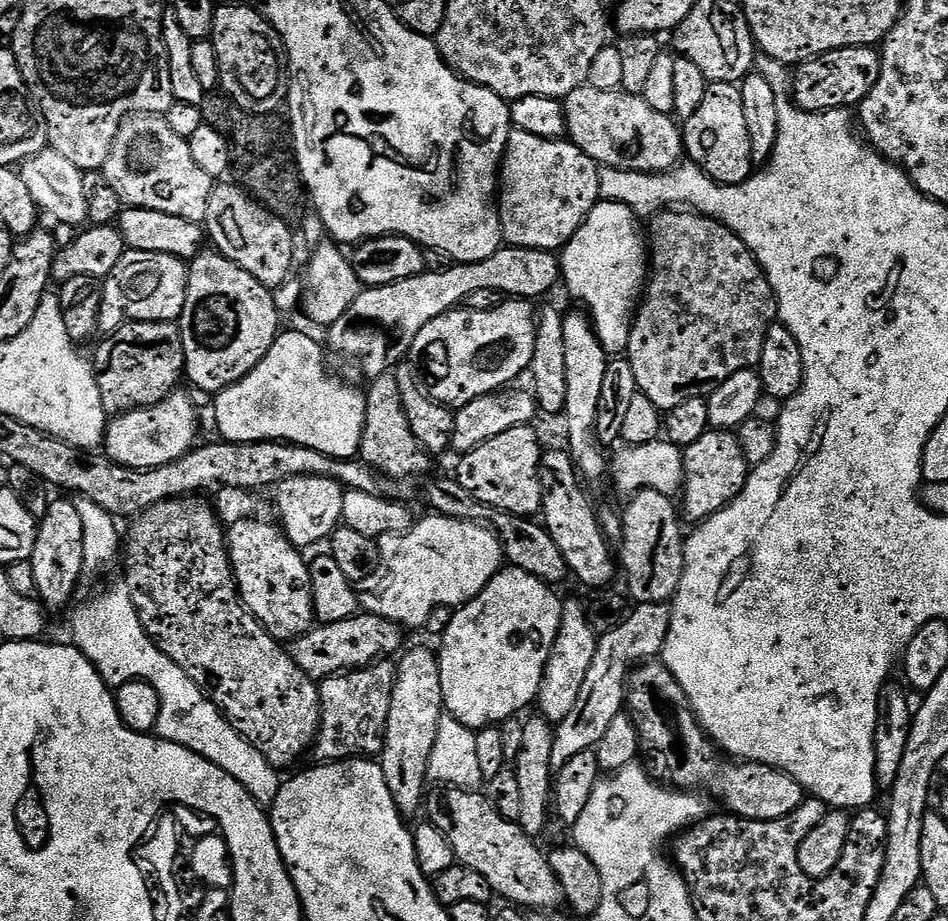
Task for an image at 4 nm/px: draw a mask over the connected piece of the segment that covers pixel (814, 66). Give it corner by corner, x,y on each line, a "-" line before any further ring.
875,47
839,48
805,60
792,78
792,99
804,112
831,112
837,108
859,106
874,90
880,77
880,53

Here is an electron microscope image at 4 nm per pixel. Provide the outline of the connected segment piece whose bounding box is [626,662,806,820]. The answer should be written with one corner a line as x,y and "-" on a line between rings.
645,662
633,668
627,682
626,708
632,713
634,724
638,726
643,763
652,779
661,785
671,786
676,790
699,790
709,797
712,795
728,807
725,809
731,815
742,820
781,820
794,814
794,810
798,810
798,806
802,806
806,799
804,788
793,776
786,774
783,768
758,764
754,760
741,762
725,755
700,725
682,686
678,684
678,678
674,678
674,674
664,663

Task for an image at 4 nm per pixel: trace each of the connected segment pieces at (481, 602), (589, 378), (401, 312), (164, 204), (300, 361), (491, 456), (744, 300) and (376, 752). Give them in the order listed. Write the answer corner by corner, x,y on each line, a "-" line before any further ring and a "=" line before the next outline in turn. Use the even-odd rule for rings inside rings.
513,566
505,567
492,581
482,589
467,604
455,609
451,613
452,621
448,624
448,629
444,632
444,645
438,648
440,657
440,677
442,678
442,688
444,694
444,706
447,715
453,720
462,722
467,728
479,730
489,726
503,725
503,720
511,718
515,712
520,712
528,703
535,701
540,695
540,683
546,670
546,662
550,658
550,650
554,646
554,638
558,638
558,626
562,618
562,600
556,597
553,589
547,583
539,580
534,574
527,573
526,570
=
587,311
567,313
563,322
563,340
566,342
567,402
564,418
568,432
568,451
577,471
588,483
596,482
607,475
610,464
605,451
600,447
595,434
598,406
602,396
602,385
606,376
610,354
599,339
=
502,246
490,254
490,258
478,262
453,262
441,272
425,270
414,278
390,282
390,286
364,288
350,310
327,329
326,344
338,355
357,360
368,378
383,376
391,373
409,355
414,338
422,334
422,326
463,305
470,294
478,290
498,290
505,297
532,302
535,296
546,295
561,280
560,257
556,252
=
135,112
133,116
127,116
120,123
120,129
114,138
114,146
110,146
110,154
102,171
124,206
174,214
198,225
203,225
208,219
214,178
206,174
206,170
198,167
198,162
194,162
194,154
190,154
188,141
174,134
174,130
170,130
163,115
154,112
=
281,331
276,337
274,346
270,346
270,350
266,354
266,358
262,358
262,362
258,362
258,366
254,366
254,370
250,370
250,374
246,374
246,378
239,380
234,386
230,386
225,392
219,393
215,397
216,400
216,428
221,432
223,439
229,444
256,444
259,440
279,440
298,446
306,446
310,450
318,450
327,456
333,456
335,460
354,460
359,457
360,447
362,446
362,434
366,426
366,408
368,406
368,397
363,391
360,392
352,384
343,384
334,373
328,372
328,360
324,357
326,348
323,343
320,344
312,336
307,336
304,332
288,332
=
525,426
506,430
506,434
498,434
498,438
490,438
490,442
463,453
454,472
455,479
489,509
512,513
513,516
535,517
544,503
544,487
540,485
542,447
534,429
=
661,210
651,217
652,232
650,228
650,275
646,281
646,291
642,296
642,303
632,321
632,333
628,343
626,359
633,366
634,378
637,379
639,395
650,398
655,411
666,414
674,410
676,406
682,406
690,398
709,397
726,378
738,374
744,368
755,369
762,358
762,342
766,342
766,334
772,329
773,324
777,323
778,313
776,311
776,295
762,270
762,266
754,258
754,254
734,234
725,226
721,220
714,220
710,216
704,216
701,212
691,210
=
381,658
365,668
353,668
339,676
319,681
320,733
316,735
314,753
320,762
376,758
384,751
384,735
390,718
390,702
396,685
397,665

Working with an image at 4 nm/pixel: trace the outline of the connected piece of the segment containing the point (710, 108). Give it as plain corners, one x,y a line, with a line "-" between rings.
709,83
706,98
702,98
702,106
698,106
698,110
694,110
694,114
683,121
682,135
687,159
697,164
711,180
717,180
719,184
744,184
753,175
750,130
746,130
746,110
742,106
742,94
737,85

